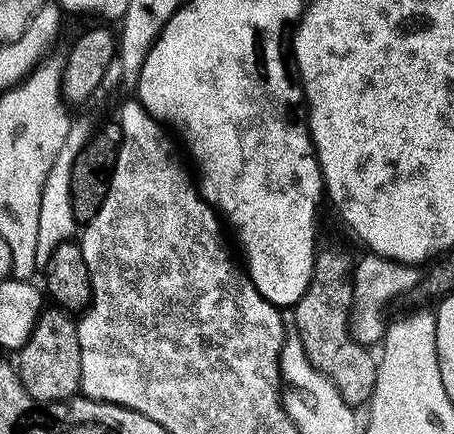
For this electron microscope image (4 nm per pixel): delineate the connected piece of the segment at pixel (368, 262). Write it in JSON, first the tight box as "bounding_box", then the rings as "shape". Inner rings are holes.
{"bounding_box":[352,253,422,348],"shape":[[[365,253],[365,258],[355,263],[352,283],[354,284],[355,300],[352,302],[352,335],[363,346],[376,348],[383,343],[386,321],[384,309],[395,298],[408,294],[419,287],[422,282],[422,270],[419,265],[411,262],[399,262],[393,258],[384,258],[380,254]]]}

